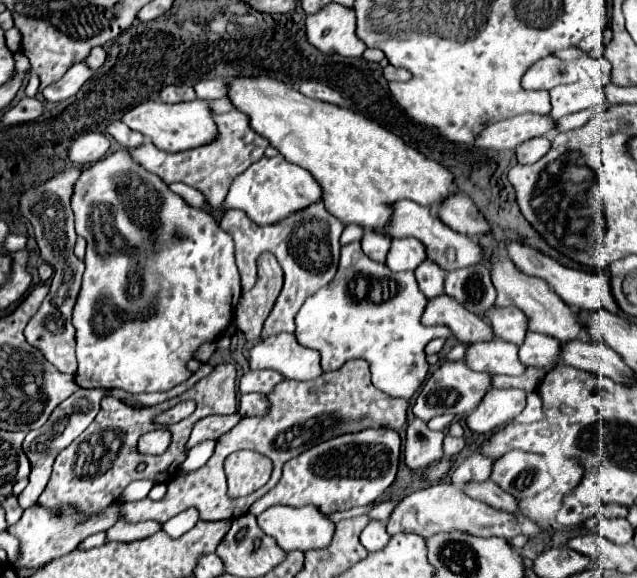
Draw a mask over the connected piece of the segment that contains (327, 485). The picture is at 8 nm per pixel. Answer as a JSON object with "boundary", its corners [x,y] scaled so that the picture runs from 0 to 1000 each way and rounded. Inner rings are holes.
{"boundary":[[[570,742],[560,749],[532,753],[447,801],[438,836],[413,860],[407,860],[391,877],[391,888],[403,894],[429,874],[495,874],[504,888],[526,888],[579,874],[592,867],[617,836],[626,804],[626,784],[630,760],[617,742]]]}

